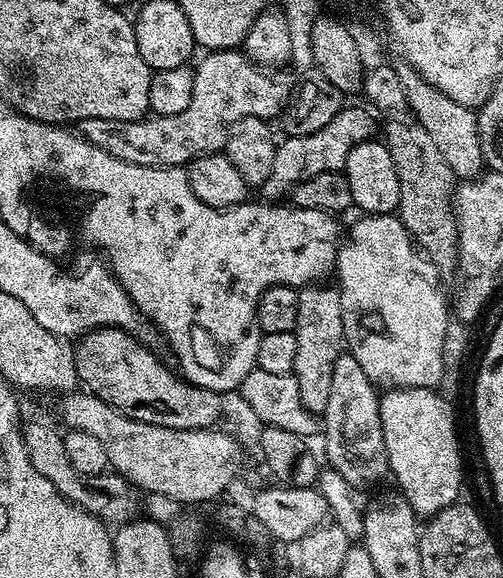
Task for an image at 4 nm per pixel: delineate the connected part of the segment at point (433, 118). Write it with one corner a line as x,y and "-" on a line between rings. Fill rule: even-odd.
400,62
395,65
398,74
398,82
402,82
402,94
406,94
408,112
414,117
416,123
430,134
431,140
438,146
442,158
446,158
446,166
450,166
453,177
475,178
485,171
486,165
482,146
478,138
478,126
476,125
476,112
471,108
462,106
462,102
454,102
442,90
430,86
412,69
407,62

